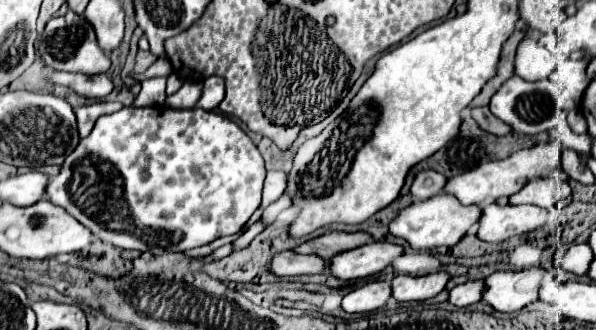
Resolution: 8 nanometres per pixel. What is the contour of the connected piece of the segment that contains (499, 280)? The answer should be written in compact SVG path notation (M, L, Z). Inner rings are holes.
M526 268L518 272L494 272L486 278L484 300L498 312L518 312L538 300L544 268Z

